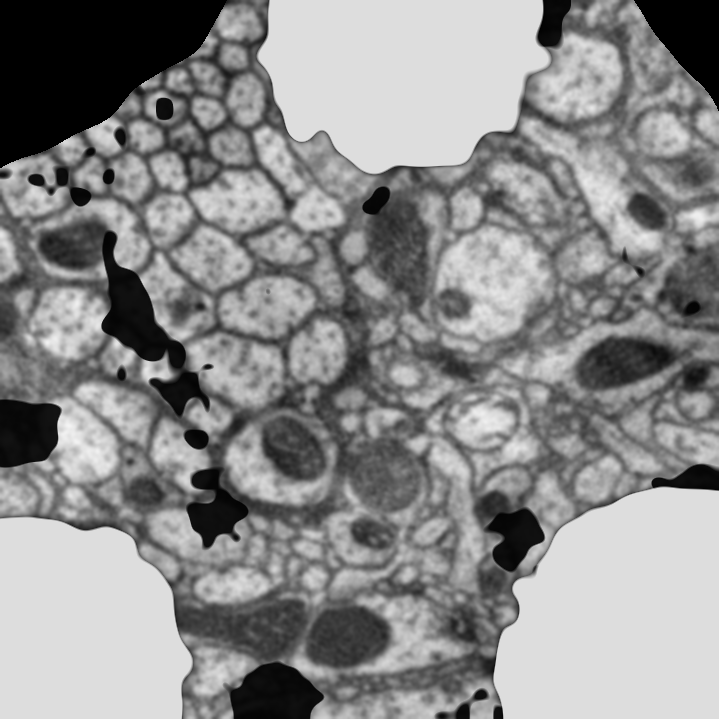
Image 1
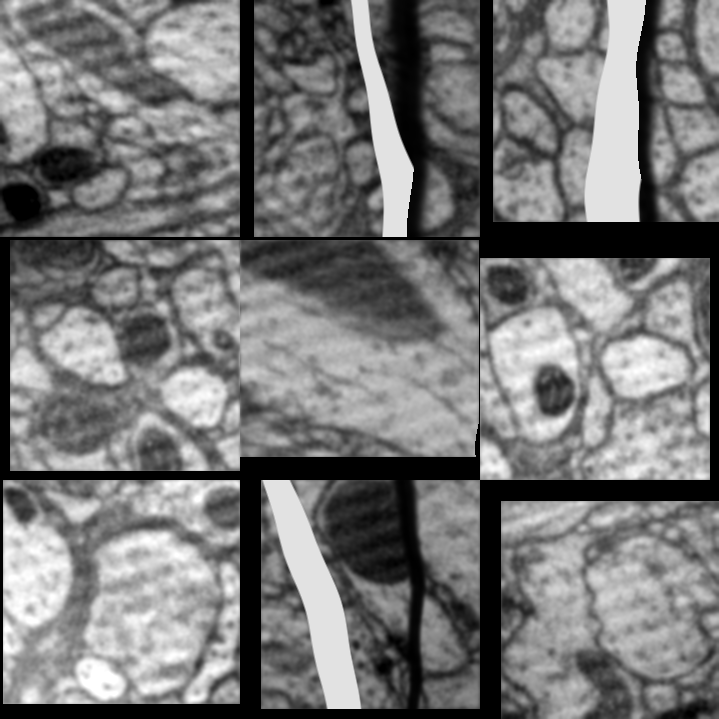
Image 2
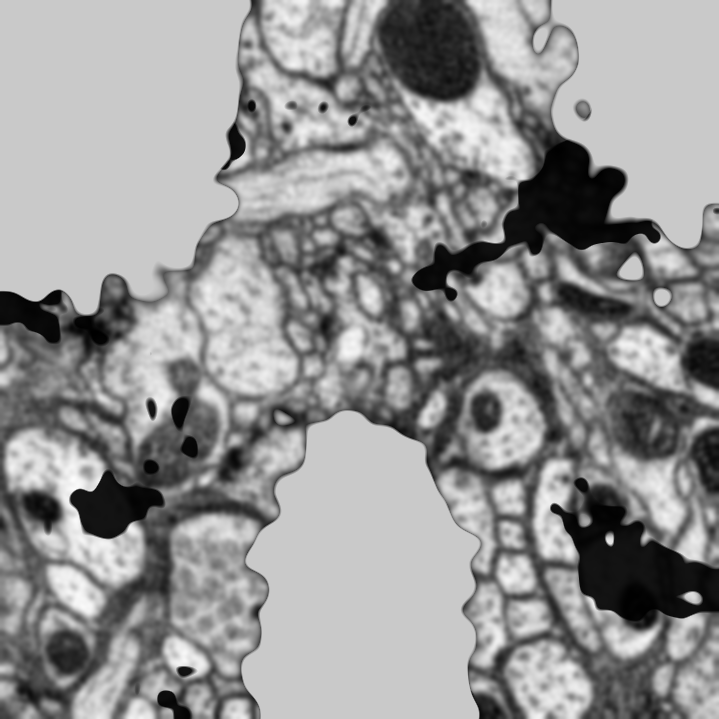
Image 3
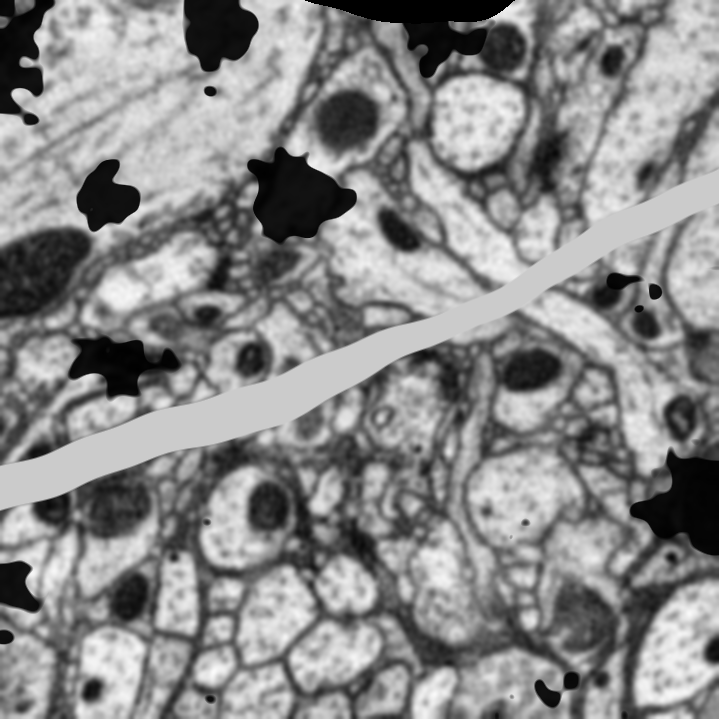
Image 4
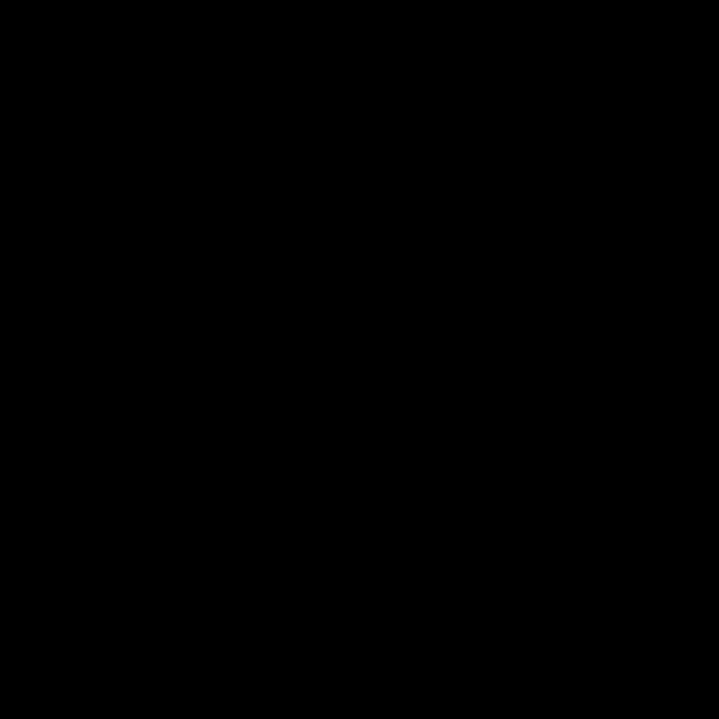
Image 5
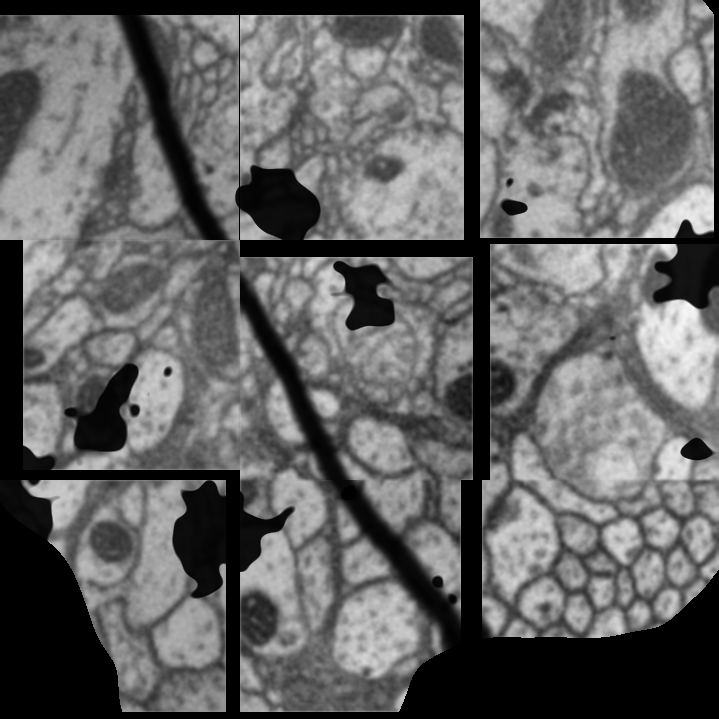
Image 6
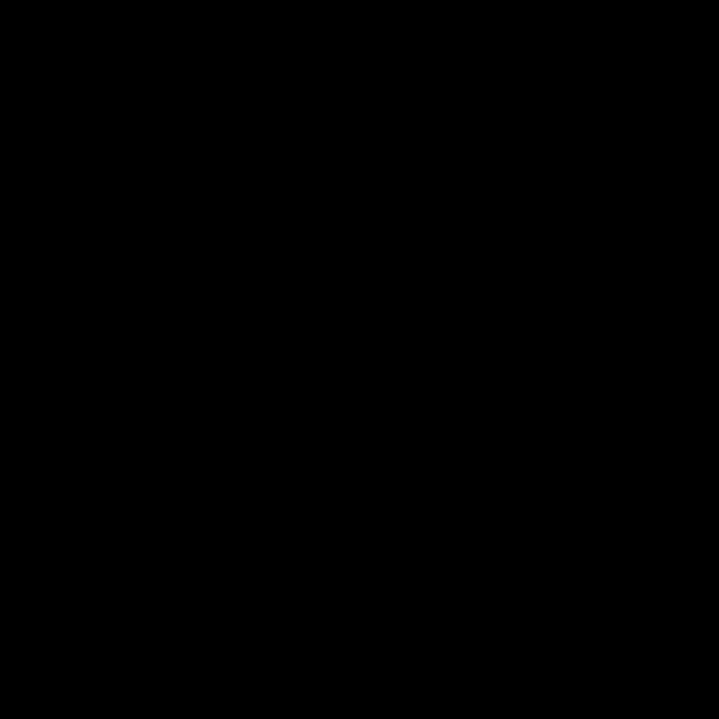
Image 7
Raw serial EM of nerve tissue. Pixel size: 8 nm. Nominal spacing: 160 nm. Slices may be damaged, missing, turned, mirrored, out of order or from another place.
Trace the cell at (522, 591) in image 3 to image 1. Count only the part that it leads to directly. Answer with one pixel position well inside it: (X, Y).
(157, 365)

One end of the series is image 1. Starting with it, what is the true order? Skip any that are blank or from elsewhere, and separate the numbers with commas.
1, 4, 3, 2, 6

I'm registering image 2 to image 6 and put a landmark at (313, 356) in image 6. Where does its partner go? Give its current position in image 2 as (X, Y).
(369, 166)

